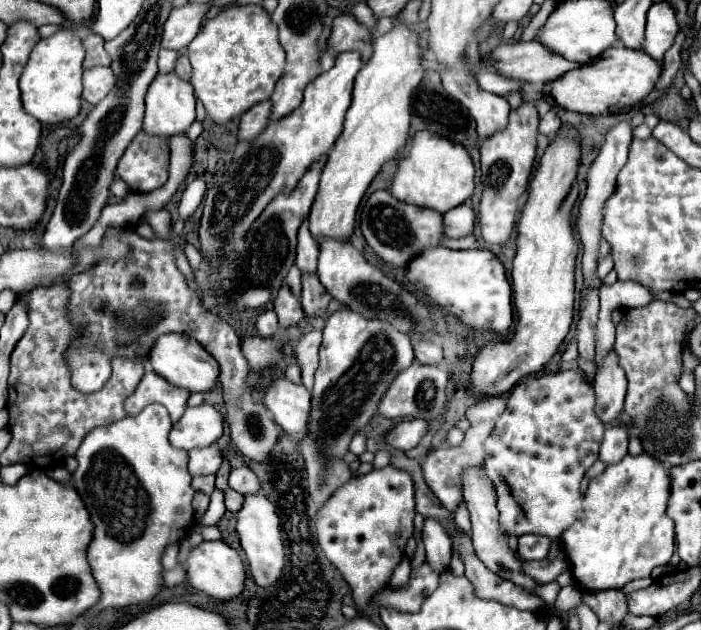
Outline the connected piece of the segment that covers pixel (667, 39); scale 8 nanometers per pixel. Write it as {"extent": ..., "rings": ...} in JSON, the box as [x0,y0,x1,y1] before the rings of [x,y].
{"extent":[646,1,680,61],"rings":[[[668,1],[652,3],[648,9],[648,23],[646,23],[646,53],[652,59],[662,61],[664,53],[672,47],[676,33],[680,31],[676,17],[672,15],[672,7],[668,7]]]}

